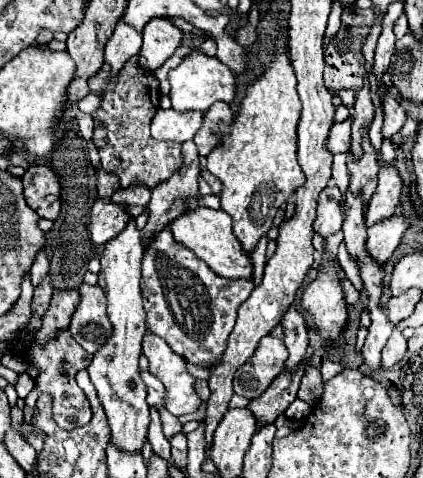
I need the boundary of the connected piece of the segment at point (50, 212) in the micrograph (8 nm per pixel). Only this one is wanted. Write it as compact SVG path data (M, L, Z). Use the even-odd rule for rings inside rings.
M32 165L26 169L26 173L22 177L22 185L24 185L26 203L40 217L54 221L60 211L60 201L58 199L52 203L46 201L48 195L56 195L56 197L60 195L60 183L58 183L58 177L54 175L54 171L44 165Z

